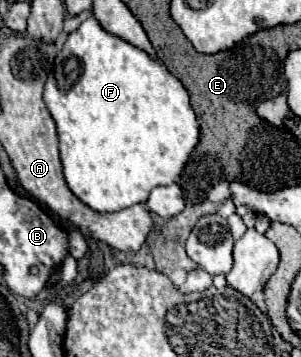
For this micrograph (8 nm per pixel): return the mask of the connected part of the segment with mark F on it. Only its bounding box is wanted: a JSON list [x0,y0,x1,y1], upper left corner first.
[43,16,199,212]

